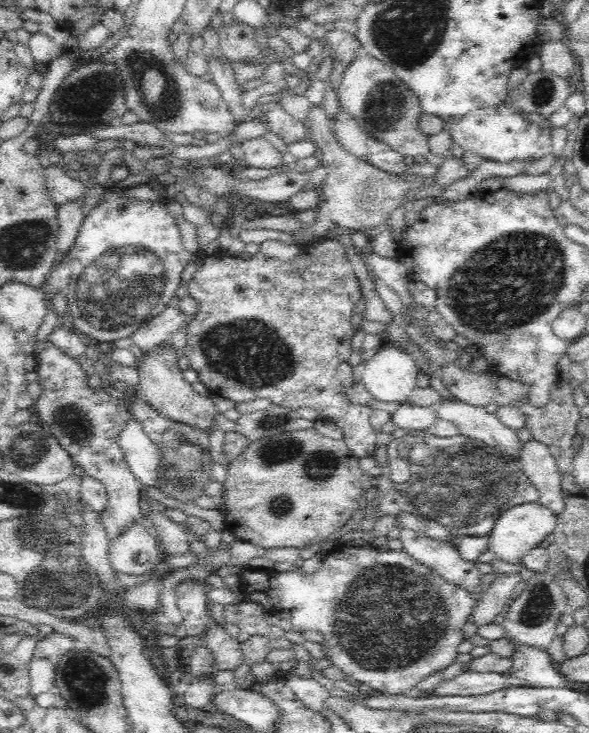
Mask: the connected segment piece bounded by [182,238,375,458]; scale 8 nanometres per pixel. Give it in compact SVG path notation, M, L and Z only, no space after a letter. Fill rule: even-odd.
M319 239L315 243L303 247L298 257L290 262L268 258L261 251L251 255L250 258L242 258L240 255L234 256L234 254L224 254L224 256L205 255L203 264L200 265L200 269L193 274L194 277L190 280L190 297L198 304L198 312L192 316L190 323L186 326L185 336L187 341L182 350L190 362L190 367L198 371L199 380L210 388L214 395L230 398L235 402L246 402L261 397L268 398L273 404L293 411L304 406L312 408L312 410L316 410L317 419L333 422L338 426L338 429L341 428L344 433L343 439L352 453L358 458L364 458L364 456L372 456L375 445L375 428L369 421L371 408L369 405L354 404L350 401L347 397L346 387L335 378L336 369L340 362L348 360L349 355L354 351L350 345L350 339L355 332L350 315L361 296L358 279L352 273L350 262L345 262L341 248L342 245L336 239Z

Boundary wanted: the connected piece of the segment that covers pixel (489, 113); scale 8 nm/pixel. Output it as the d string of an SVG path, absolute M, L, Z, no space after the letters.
M503 104L487 106L465 114L462 118L453 120L450 131L457 143L465 151L478 153L484 160L518 160L520 158L533 158L539 160L553 151L550 132L546 123L538 125L526 121L522 115L510 106Z

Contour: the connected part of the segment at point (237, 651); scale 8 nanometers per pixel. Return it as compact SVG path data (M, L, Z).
M211 621L202 638L215 659L216 671L235 670L244 660L240 642L230 638L223 624Z

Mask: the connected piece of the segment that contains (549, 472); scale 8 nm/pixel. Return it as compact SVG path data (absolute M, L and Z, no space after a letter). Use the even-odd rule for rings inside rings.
M536 440L524 444L522 469L538 493L537 503L560 512L564 506L560 480L562 471L546 444Z

